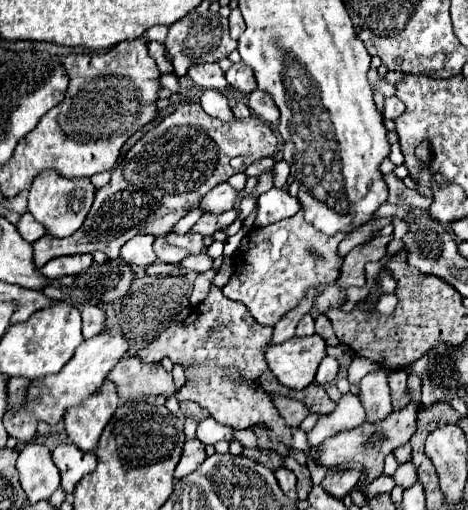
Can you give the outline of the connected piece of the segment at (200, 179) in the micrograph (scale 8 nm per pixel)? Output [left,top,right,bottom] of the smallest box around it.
[33,102,277,268]

